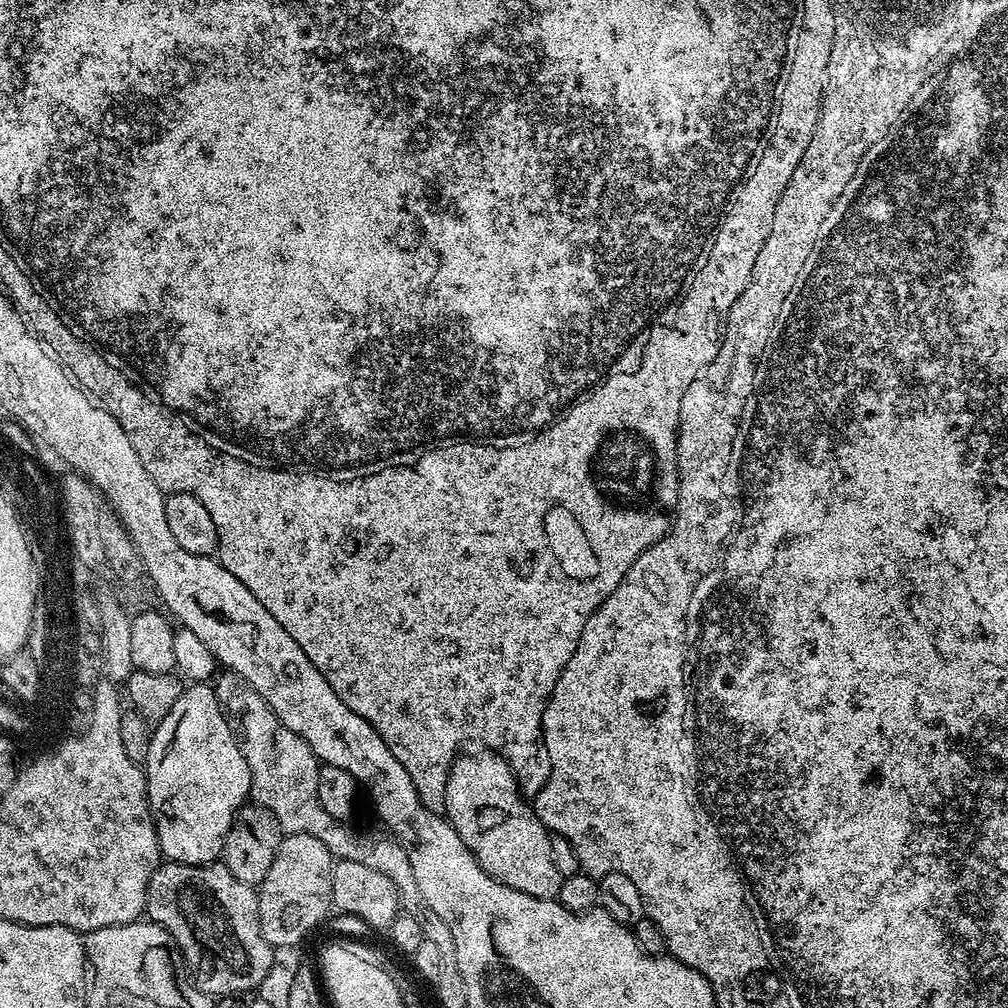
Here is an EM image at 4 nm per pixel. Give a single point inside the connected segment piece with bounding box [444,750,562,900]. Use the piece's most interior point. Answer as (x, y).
(483, 802)

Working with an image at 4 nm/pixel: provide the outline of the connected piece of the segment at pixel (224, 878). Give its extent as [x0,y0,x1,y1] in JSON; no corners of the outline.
[146,862,274,998]

